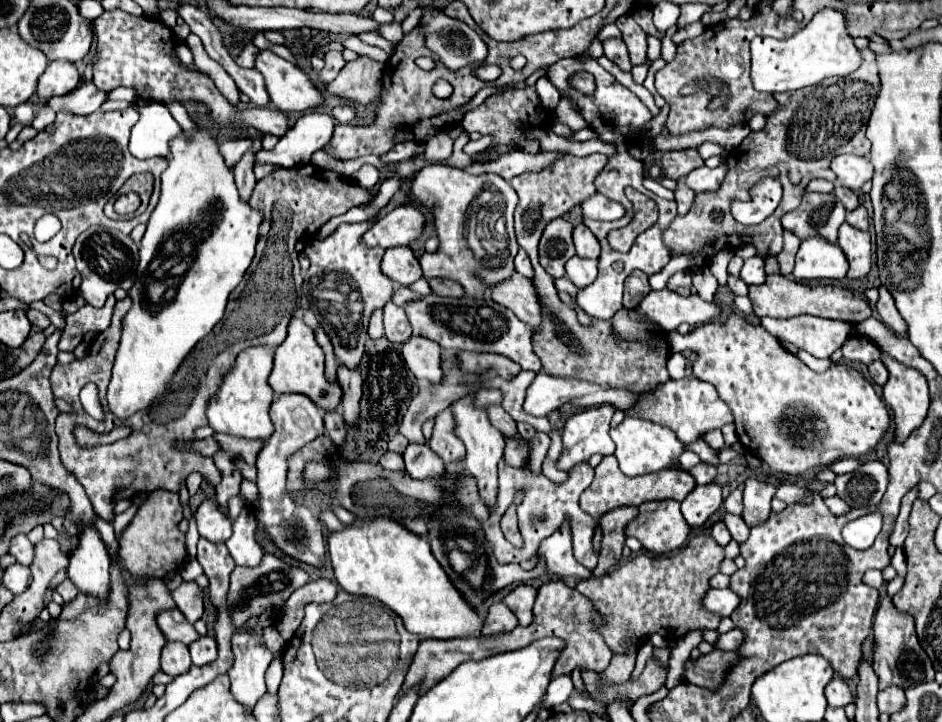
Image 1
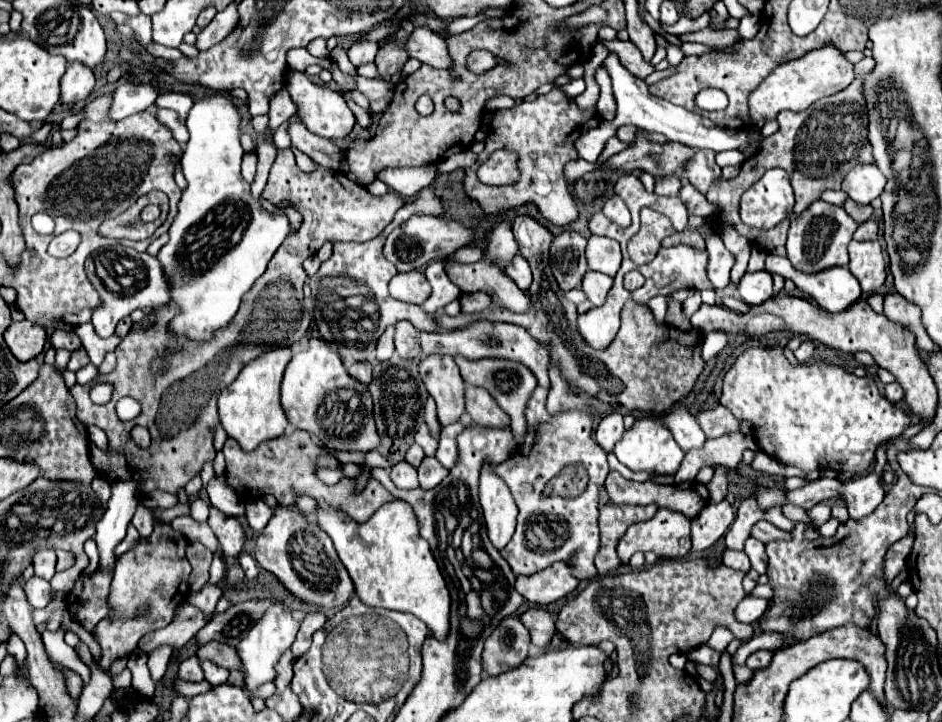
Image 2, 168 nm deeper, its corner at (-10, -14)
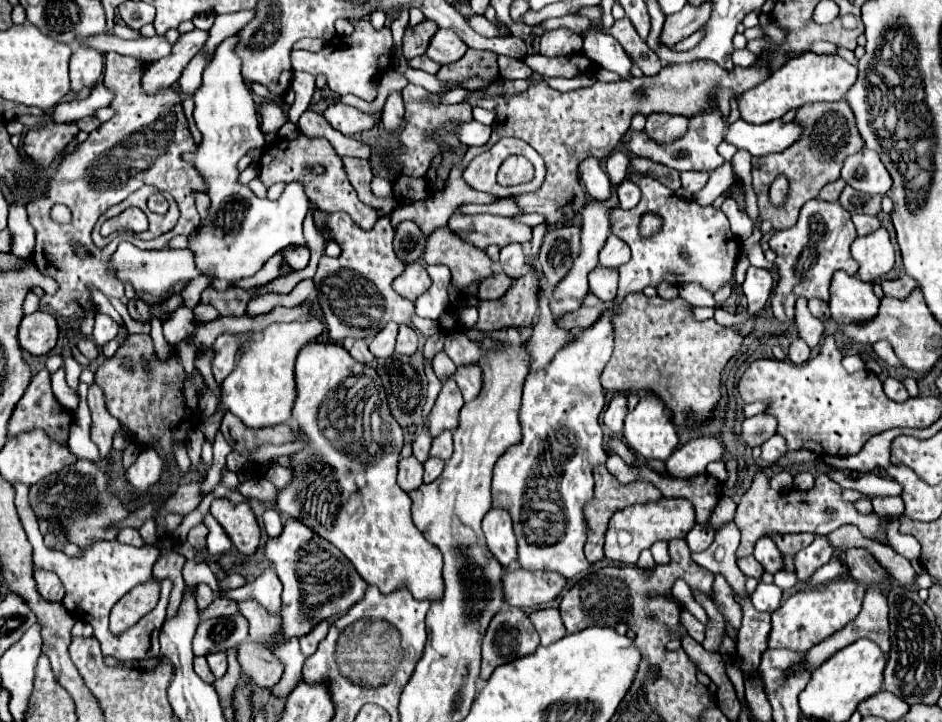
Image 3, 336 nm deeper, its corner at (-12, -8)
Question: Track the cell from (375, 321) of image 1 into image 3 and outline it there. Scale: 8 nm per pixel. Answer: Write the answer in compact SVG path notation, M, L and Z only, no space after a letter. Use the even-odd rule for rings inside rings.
M387 323L371 341L369 349L375 357L391 357L395 351L395 339L397 339L397 323Z

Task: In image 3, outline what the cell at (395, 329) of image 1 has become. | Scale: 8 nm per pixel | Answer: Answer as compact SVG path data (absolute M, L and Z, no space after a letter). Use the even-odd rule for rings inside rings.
M409 325L399 327L399 337L397 337L397 353L401 355L413 355L417 351L417 333Z

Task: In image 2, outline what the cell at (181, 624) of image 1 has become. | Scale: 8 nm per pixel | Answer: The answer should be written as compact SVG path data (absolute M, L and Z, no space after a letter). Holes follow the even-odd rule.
M217 641L203 643L203 645L197 647L195 655L201 661L209 659L209 661L213 661L219 667L225 667L225 669L239 669L239 659L235 659L235 649L225 645L225 643L217 643Z

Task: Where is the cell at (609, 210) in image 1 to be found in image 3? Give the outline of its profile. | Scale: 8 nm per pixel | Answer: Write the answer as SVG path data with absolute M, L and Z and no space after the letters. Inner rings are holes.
M625 179L625 181L619 185L617 193L619 193L619 201L621 201L621 207L623 207L623 209L635 207L637 201L641 199L641 189L639 189L637 183L633 183L631 179Z

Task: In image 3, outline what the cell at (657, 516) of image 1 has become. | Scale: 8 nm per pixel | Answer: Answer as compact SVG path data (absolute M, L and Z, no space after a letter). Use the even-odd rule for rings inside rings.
M661 497L657 503L635 503L621 511L617 511L609 519L609 527L605 533L605 557L617 563L635 565L639 553L649 549L655 541L671 541L677 537L685 537L689 529L695 525L695 511L691 501L687 499L665 499Z

